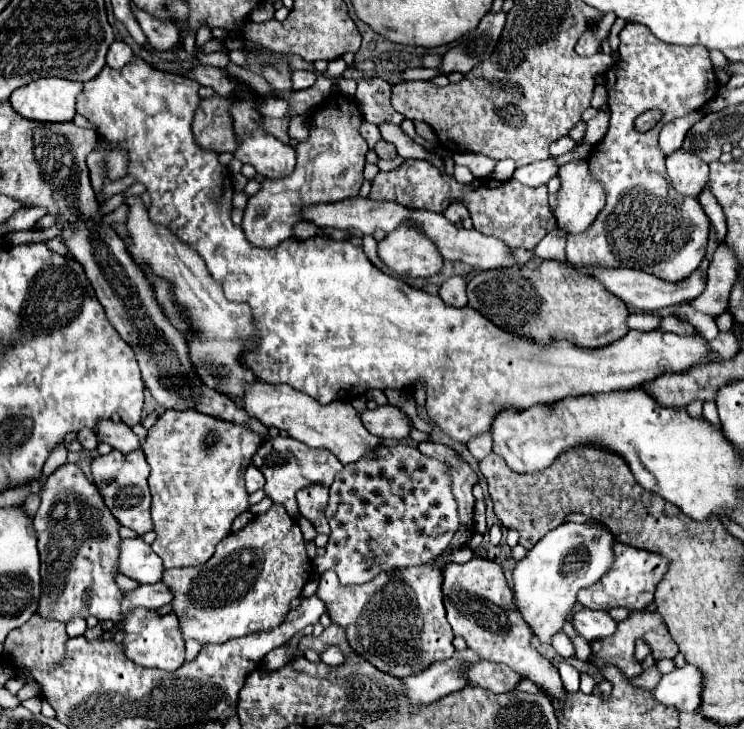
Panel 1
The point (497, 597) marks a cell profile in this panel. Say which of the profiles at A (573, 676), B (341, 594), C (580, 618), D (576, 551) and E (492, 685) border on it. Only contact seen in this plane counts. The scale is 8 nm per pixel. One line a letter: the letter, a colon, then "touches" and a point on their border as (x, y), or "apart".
A: touches (560, 678)
B: touches (444, 604)
C: apart
D: touches (521, 614)
E: touches (504, 664)

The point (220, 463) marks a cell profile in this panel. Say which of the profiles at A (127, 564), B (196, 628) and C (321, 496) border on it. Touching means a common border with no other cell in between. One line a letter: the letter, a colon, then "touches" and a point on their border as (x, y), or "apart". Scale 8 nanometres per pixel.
A: touches (158, 555)
B: touches (204, 562)
C: apart

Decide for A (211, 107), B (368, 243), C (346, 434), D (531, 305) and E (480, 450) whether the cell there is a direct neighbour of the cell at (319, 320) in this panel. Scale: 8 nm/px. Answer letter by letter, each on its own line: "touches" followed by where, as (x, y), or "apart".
A: touches (193, 135)
B: touches (374, 264)
C: touches (302, 392)
D: touches (539, 341)
E: touches (477, 434)

